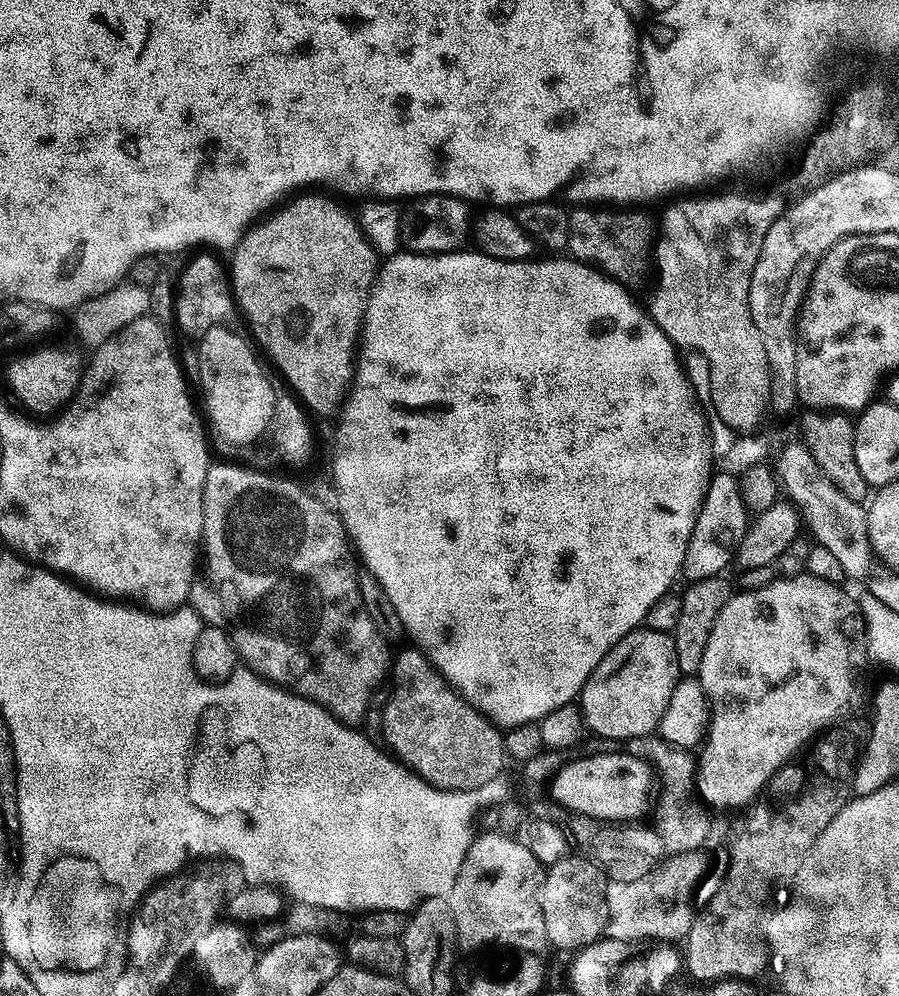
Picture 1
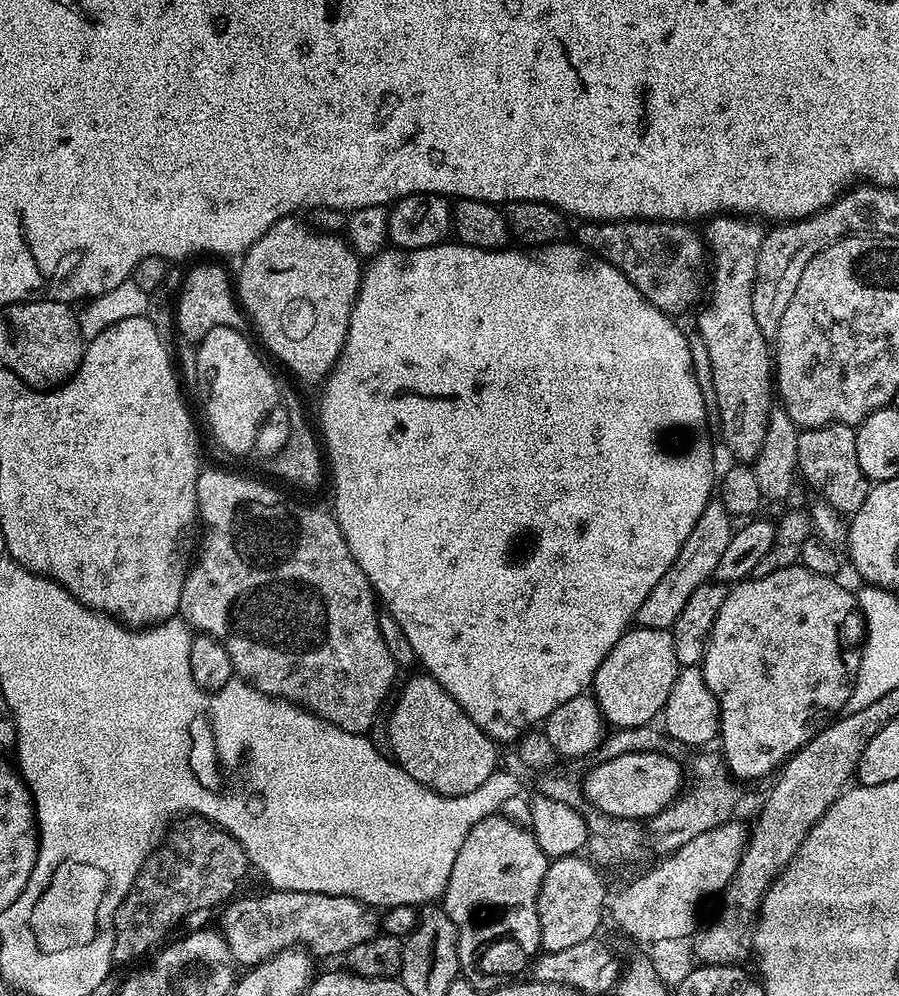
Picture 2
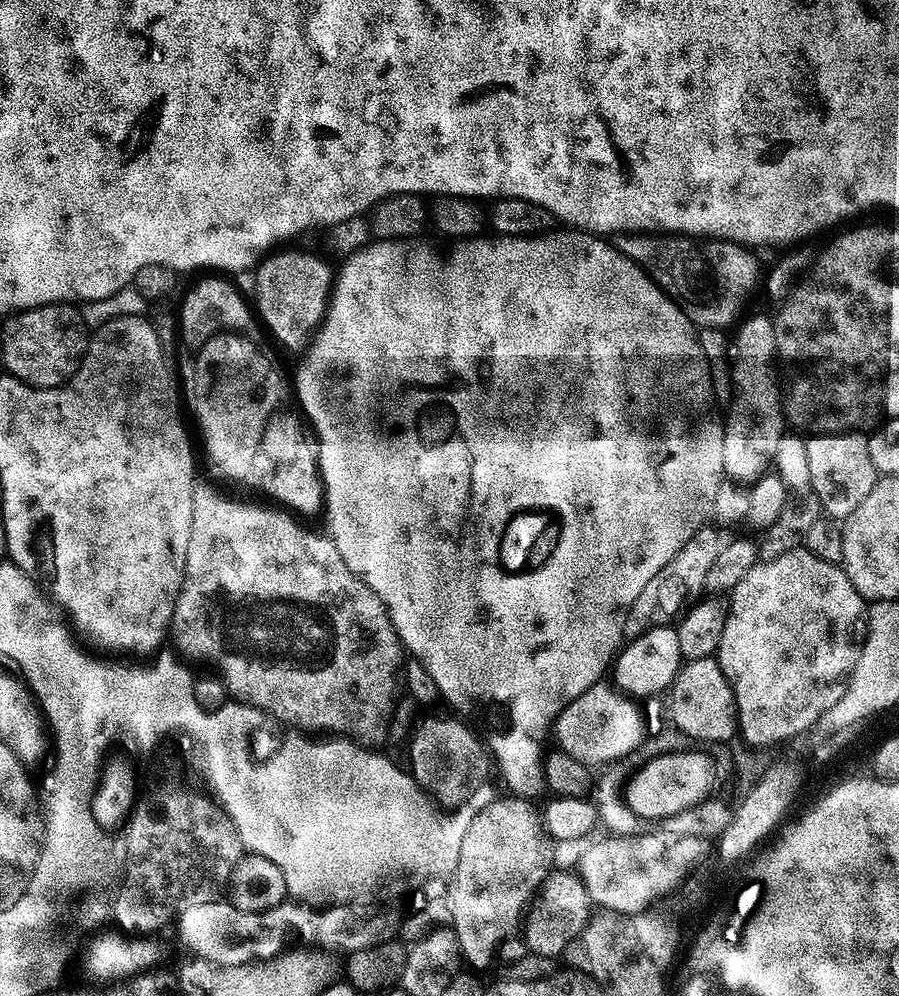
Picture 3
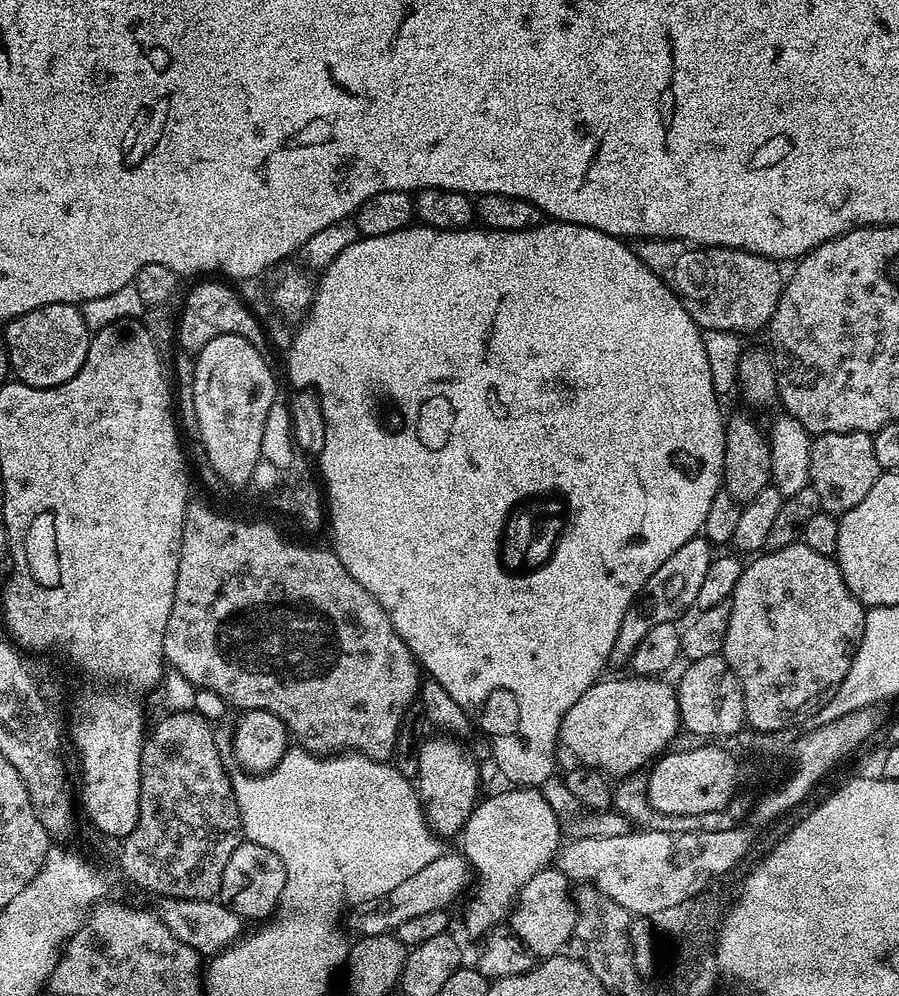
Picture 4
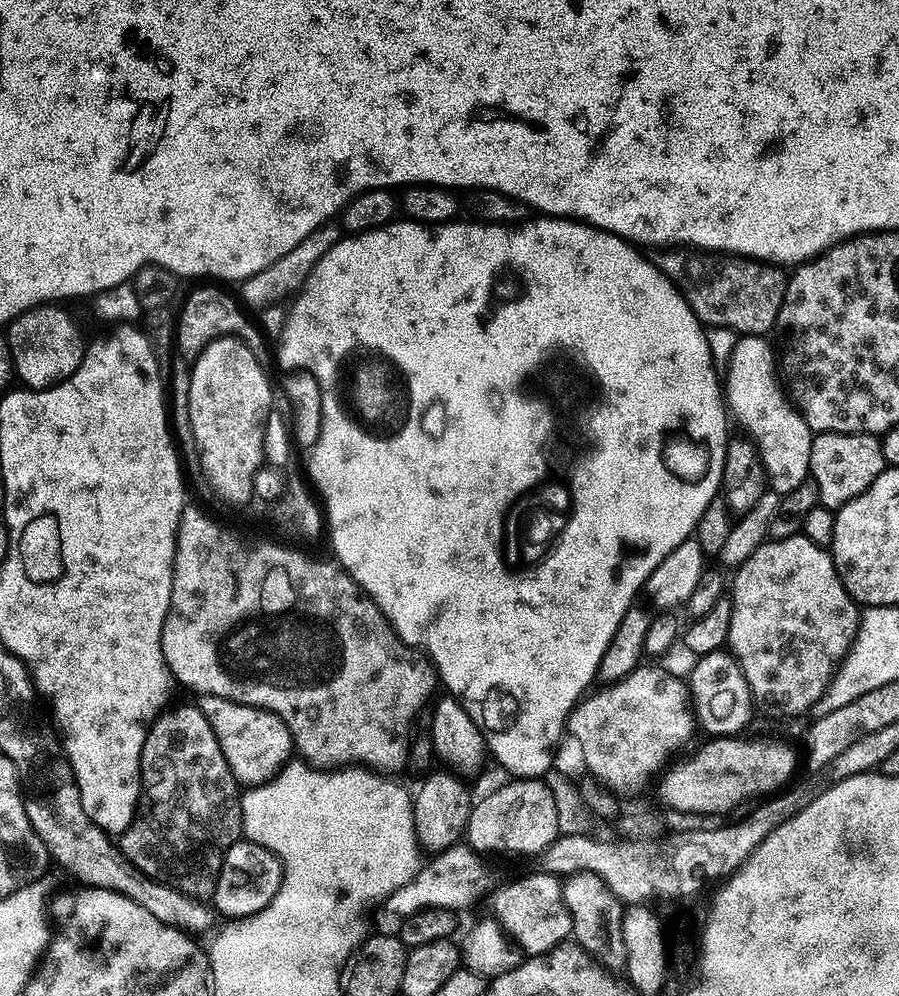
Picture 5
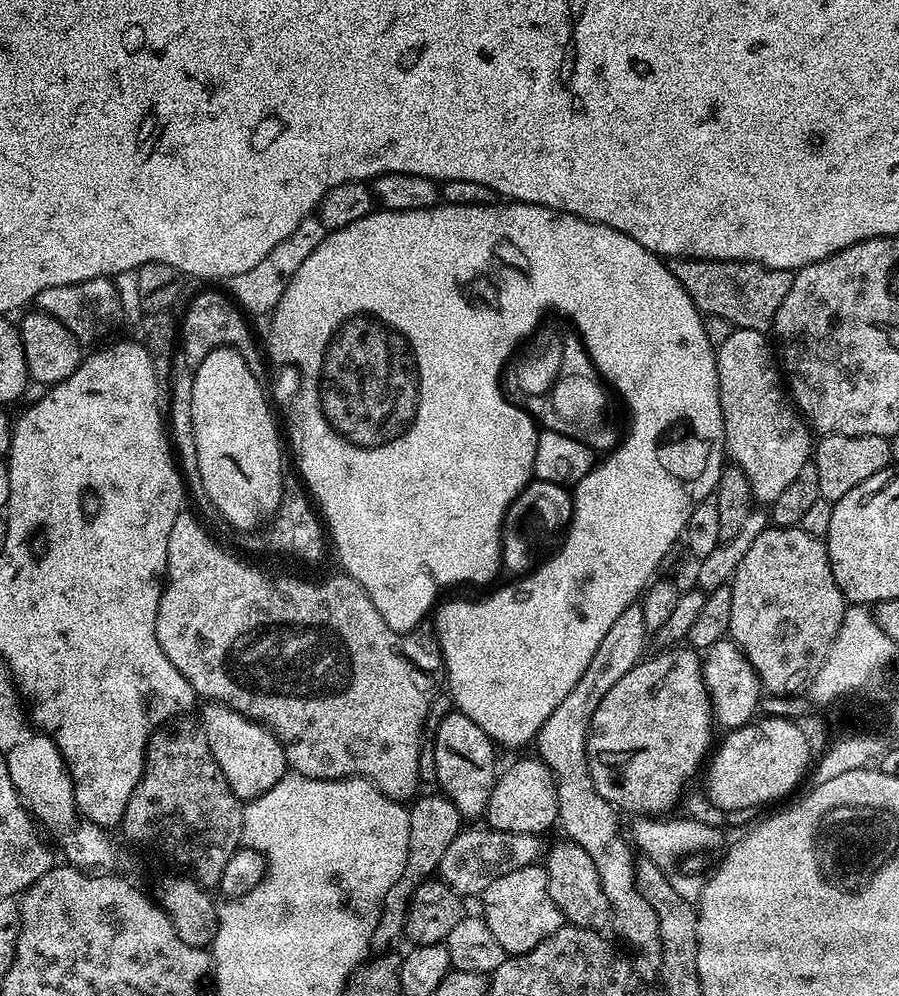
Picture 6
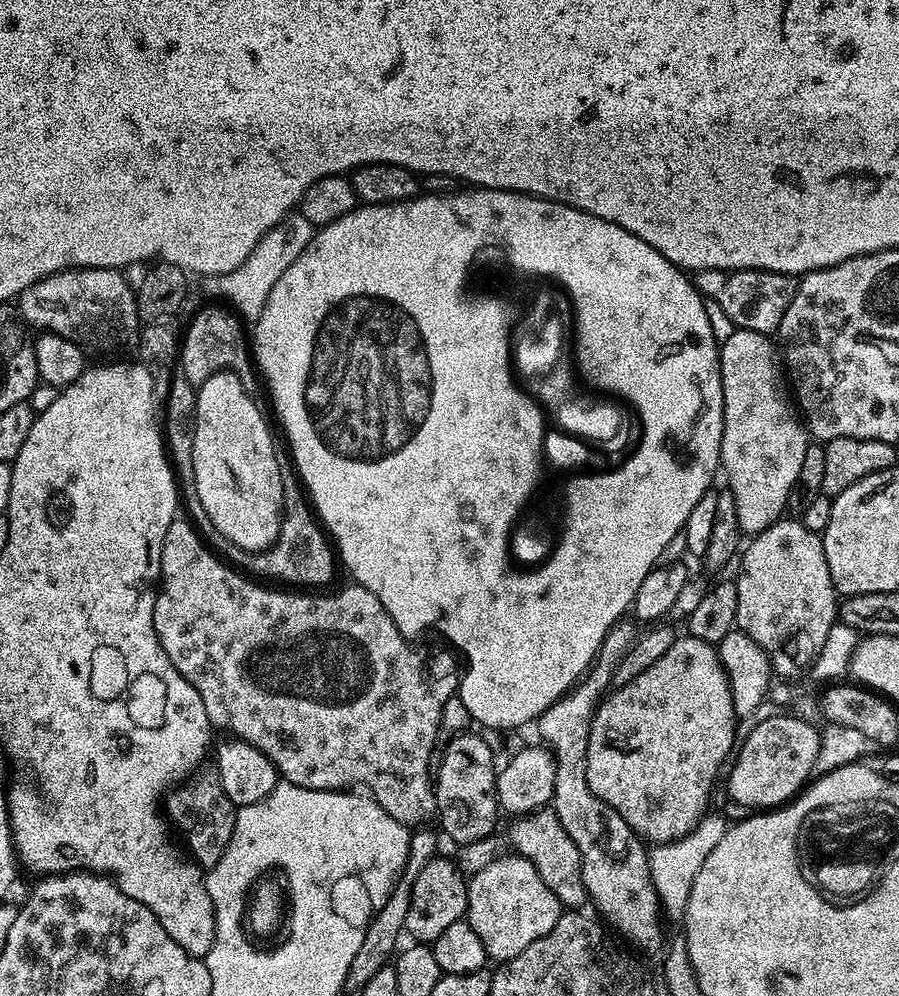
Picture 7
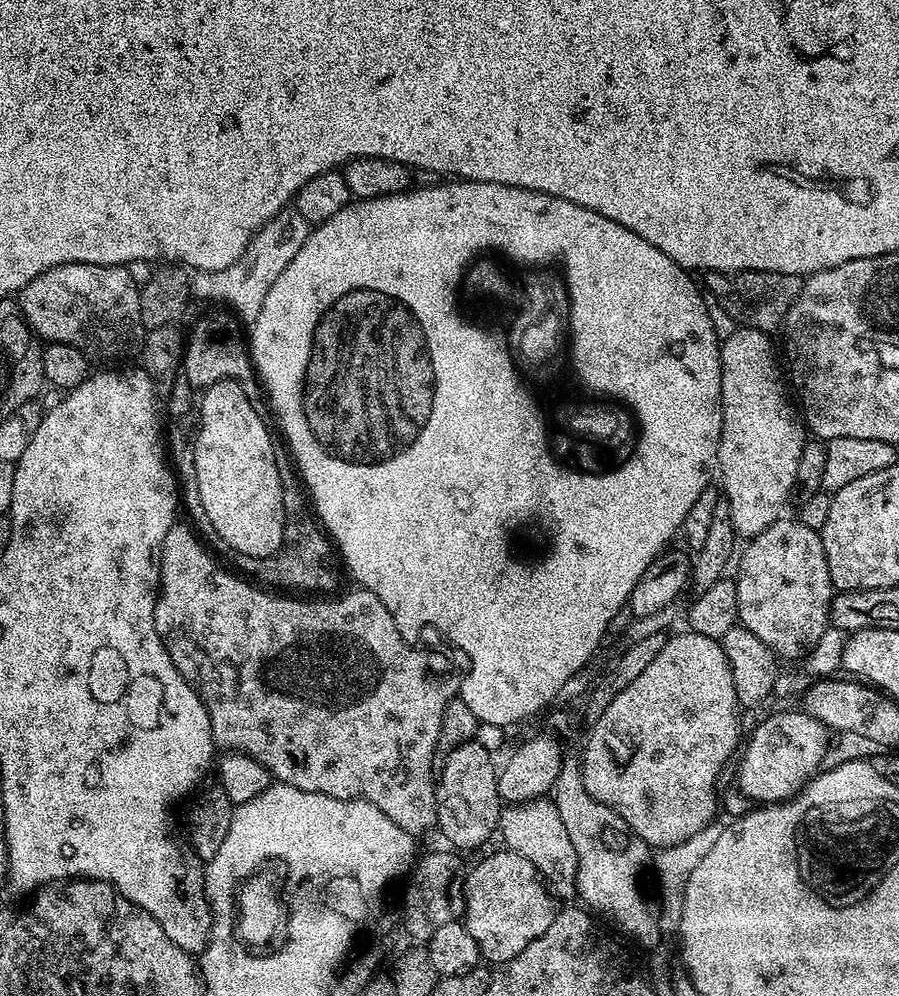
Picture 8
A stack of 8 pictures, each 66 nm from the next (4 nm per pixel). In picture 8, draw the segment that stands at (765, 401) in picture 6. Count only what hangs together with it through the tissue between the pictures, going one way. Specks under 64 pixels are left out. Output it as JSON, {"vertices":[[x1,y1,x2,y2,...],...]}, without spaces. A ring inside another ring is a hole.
{"vertices":[[740,326,720,346,722,434,720,449,716,455,718,480,724,483,722,496,730,506,730,520,734,522,734,530,740,538,762,534,762,530,769,528,775,520,781,519,783,512,780,511,783,510,784,503,789,503,792,495,794,478,798,474,798,458,802,458,802,446,806,439,805,425,790,399,785,377,784,380,780,377,780,368,776,365,776,352,772,349,772,339,767,332]]}

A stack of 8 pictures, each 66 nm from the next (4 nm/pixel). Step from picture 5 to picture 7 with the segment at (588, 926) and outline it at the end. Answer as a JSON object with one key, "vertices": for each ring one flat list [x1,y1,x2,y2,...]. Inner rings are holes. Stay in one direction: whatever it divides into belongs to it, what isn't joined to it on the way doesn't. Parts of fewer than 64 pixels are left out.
{"vertices":[[538,810,517,819,515,823,516,825,512,828,512,836,510,835,511,847,532,863,534,870,538,870,542,882,550,886,550,890,565,909,583,909,585,907,583,904,587,905,589,899,588,890,584,885,578,846,574,846,570,834,566,834,566,830,558,822,555,811]]}

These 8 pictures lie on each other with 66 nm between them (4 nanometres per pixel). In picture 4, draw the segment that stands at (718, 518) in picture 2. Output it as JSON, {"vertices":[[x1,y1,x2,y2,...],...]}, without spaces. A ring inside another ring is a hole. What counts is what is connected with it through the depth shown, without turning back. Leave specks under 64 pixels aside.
{"vertices":[[702,536,690,539,686,545,680,546,670,558,650,574,650,578,642,586,636,603,622,618,622,626,618,626,618,638,614,638,614,646,610,650,608,664,611,667,620,668,627,665,632,656,638,650,642,638,650,634,654,626,658,626,667,620,675,621,679,612,684,612,695,605,698,598,698,590,702,581,706,579,706,571,712,561,711,545]]}

